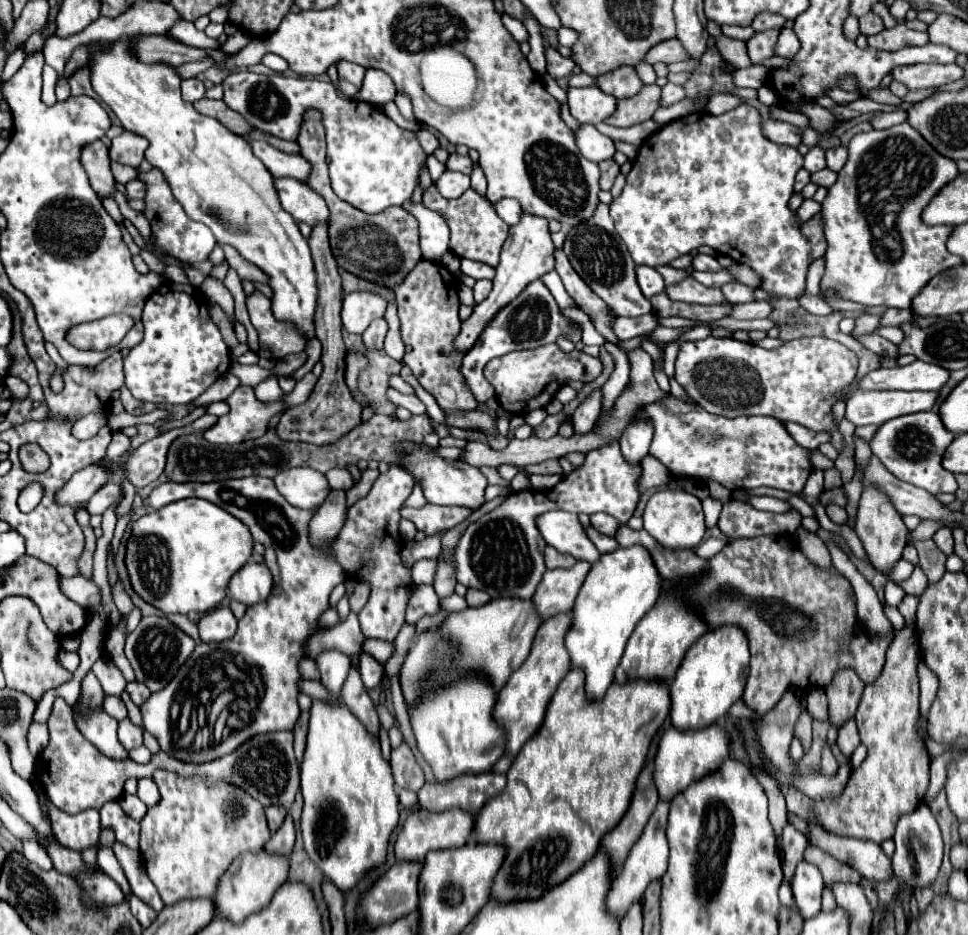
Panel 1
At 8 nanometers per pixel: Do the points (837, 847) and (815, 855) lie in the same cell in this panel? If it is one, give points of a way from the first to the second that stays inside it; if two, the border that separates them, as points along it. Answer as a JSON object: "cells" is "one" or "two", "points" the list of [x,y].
{"cells":"two","points":[[809,843],[820,847],[820,849],[829,853],[838,861],[851,865],[856,871],[860,872],[862,877]]}

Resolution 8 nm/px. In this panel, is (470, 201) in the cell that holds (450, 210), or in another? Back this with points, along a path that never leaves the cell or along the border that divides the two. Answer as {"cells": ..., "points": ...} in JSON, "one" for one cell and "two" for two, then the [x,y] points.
{"cells":"one","points":[[461,209]]}

